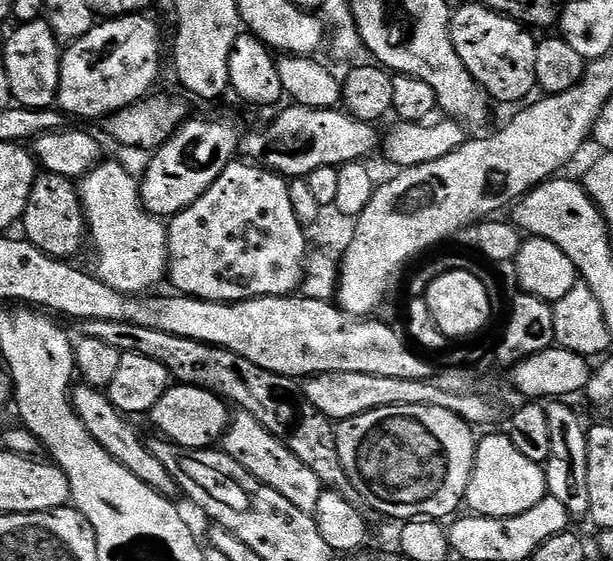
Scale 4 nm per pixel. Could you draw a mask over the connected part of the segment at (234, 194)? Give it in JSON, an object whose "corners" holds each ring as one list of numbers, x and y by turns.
{"corners":[[233,161,228,168,194,201,185,211,179,211,177,215,171,216,167,224,168,229,168,273,167,282,173,283,175,290,182,295,188,295,192,299,205,299,215,303,237,303,247,299,257,299,258,297,278,297,279,295,294,295,301,290,301,283,304,280,306,256,310,251,310,244,305,235,305,224,298,221,294,213,294,205,290,205,290,193,288,192,289,180,282,175,276,175,272,171,267,171,265,167,252,163,240,163]]}

